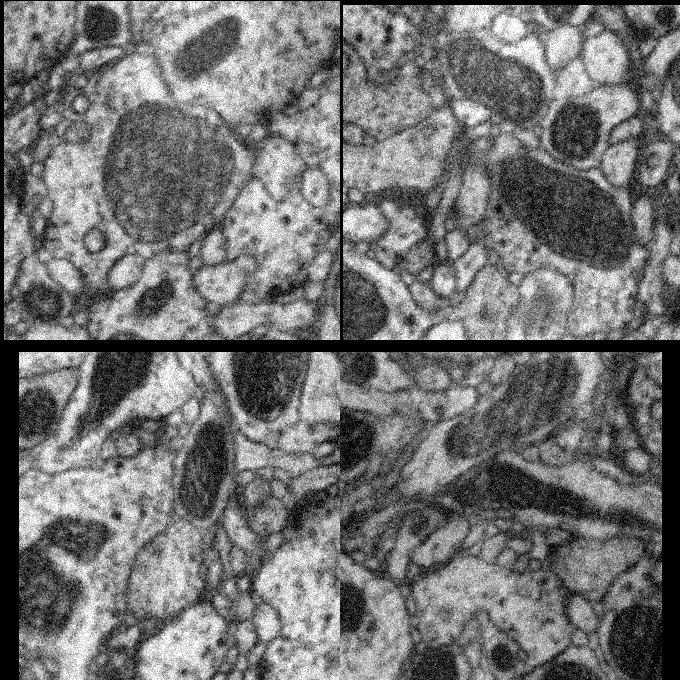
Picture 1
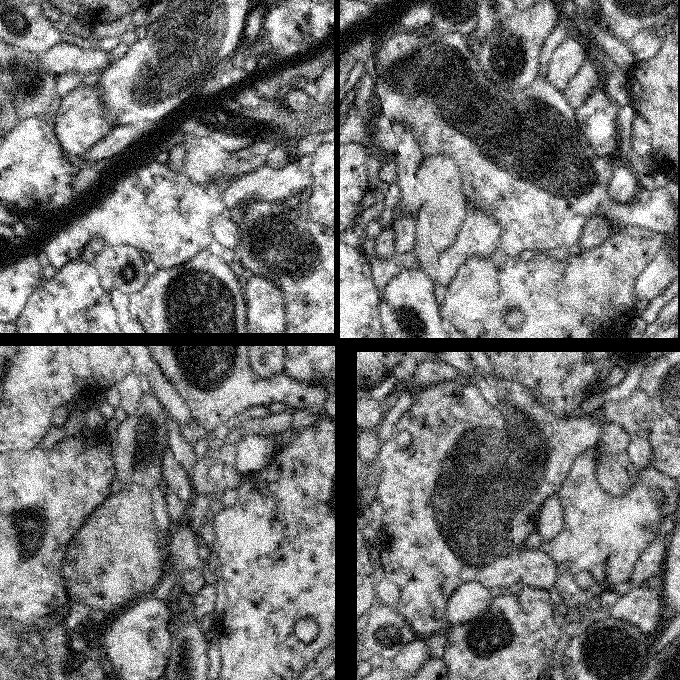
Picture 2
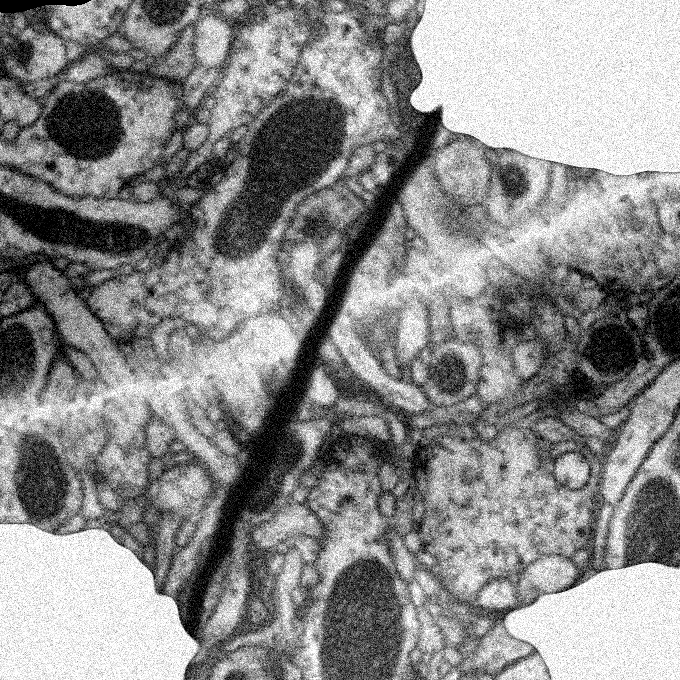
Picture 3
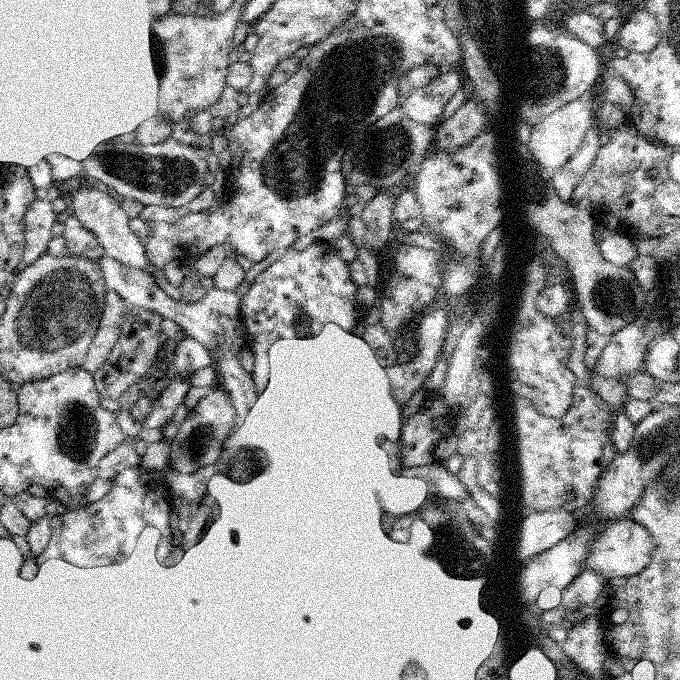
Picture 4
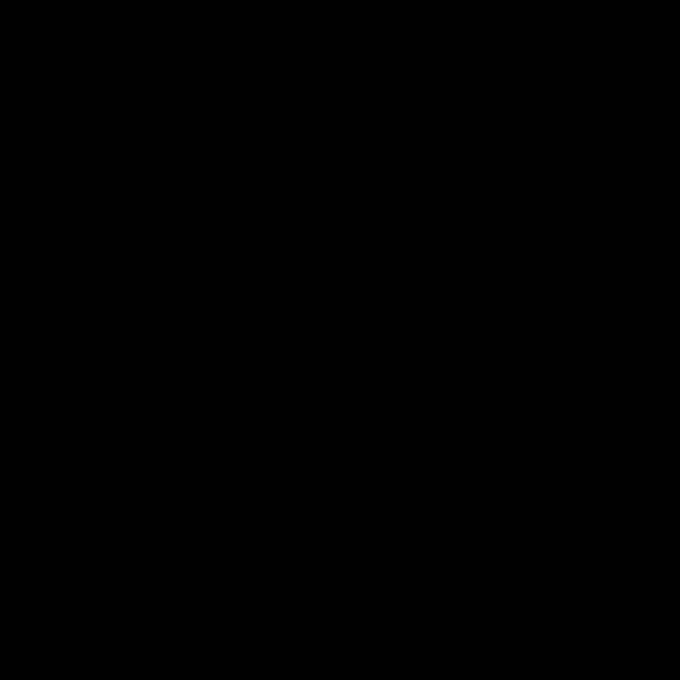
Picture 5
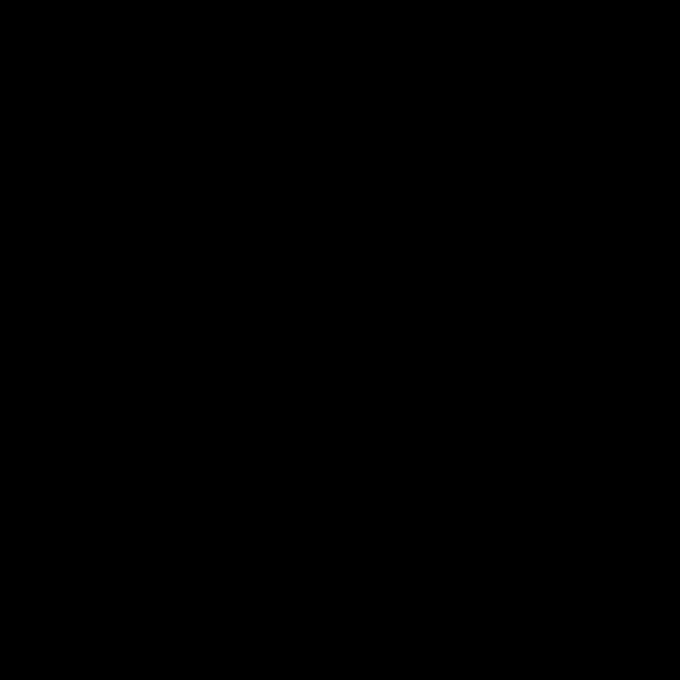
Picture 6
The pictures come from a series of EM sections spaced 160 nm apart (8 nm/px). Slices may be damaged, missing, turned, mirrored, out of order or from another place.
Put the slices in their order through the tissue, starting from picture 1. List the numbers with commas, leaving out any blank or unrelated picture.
1, 2, 3, 4

